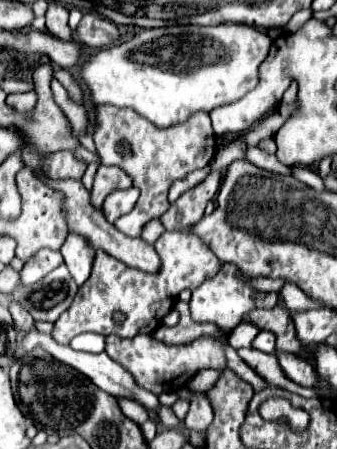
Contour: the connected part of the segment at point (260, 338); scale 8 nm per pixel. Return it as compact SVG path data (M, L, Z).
M259 331L259 335L253 339L251 347L257 349L257 351L263 351L263 353L273 353L273 349L275 349L275 337L273 337L273 333Z

